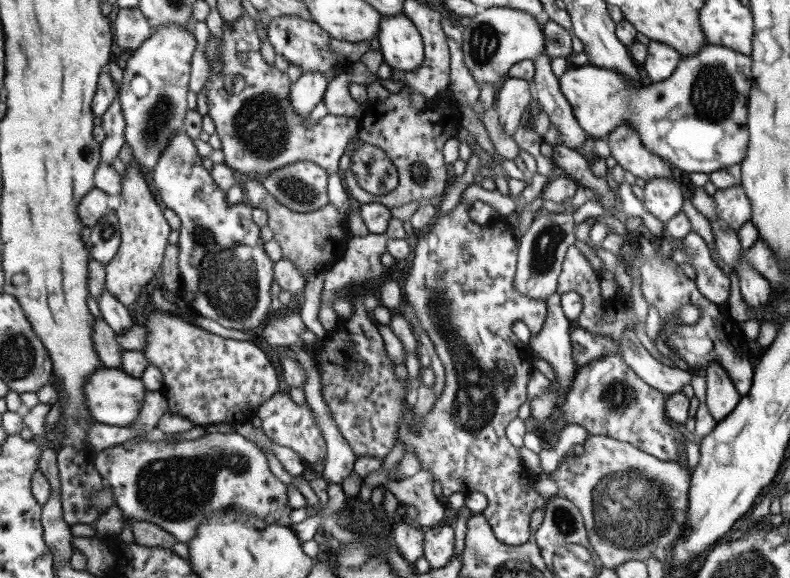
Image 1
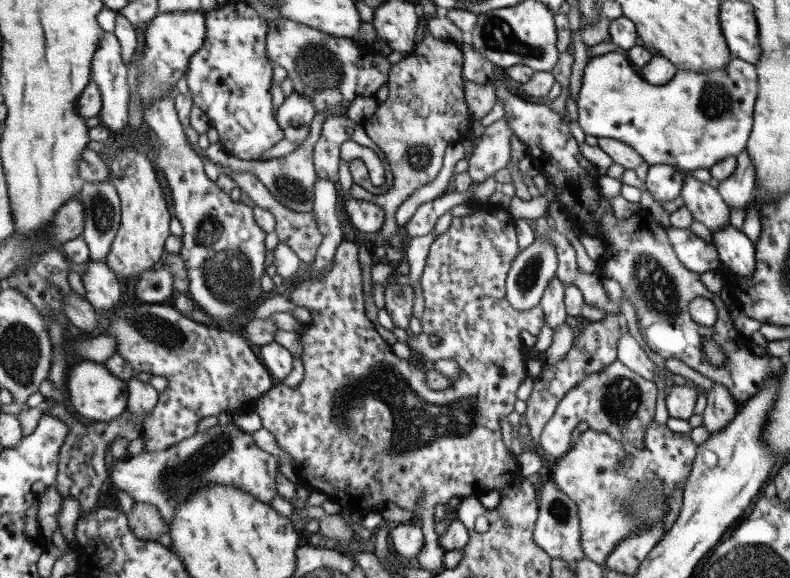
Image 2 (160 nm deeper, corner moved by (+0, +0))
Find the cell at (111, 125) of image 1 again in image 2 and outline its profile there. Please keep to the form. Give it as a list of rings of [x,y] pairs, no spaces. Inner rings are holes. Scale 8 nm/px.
[[[104,32],[102,41],[92,62],[92,80],[102,92],[102,111],[100,122],[112,132],[113,137],[125,132],[129,126],[129,103],[131,102],[131,89],[128,83],[128,65],[123,64],[121,58],[121,44],[113,32]]]

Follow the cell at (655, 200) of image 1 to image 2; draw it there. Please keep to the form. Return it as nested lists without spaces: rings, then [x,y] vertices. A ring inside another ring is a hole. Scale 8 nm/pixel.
[[[648,165],[644,185],[653,200],[669,202],[680,196],[682,180],[673,165]]]

